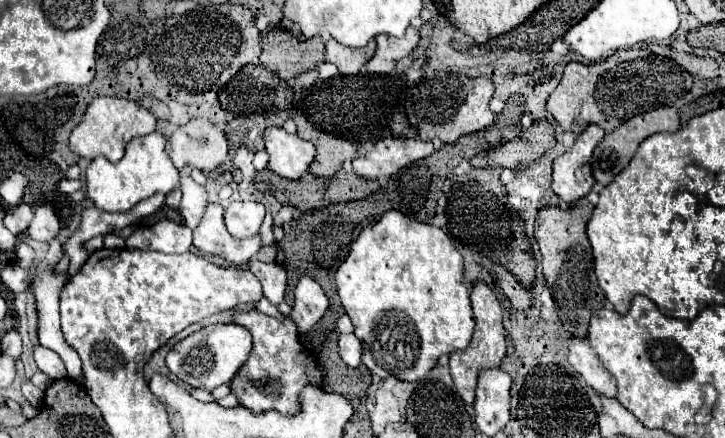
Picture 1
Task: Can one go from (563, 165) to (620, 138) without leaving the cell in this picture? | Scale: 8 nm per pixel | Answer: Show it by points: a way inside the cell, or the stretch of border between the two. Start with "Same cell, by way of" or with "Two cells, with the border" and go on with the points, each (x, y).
Two cells, with the border (595, 183), (595, 178), (592, 176), (592, 171), (590, 168), (590, 160), (594, 148), (604, 139), (606, 132)

